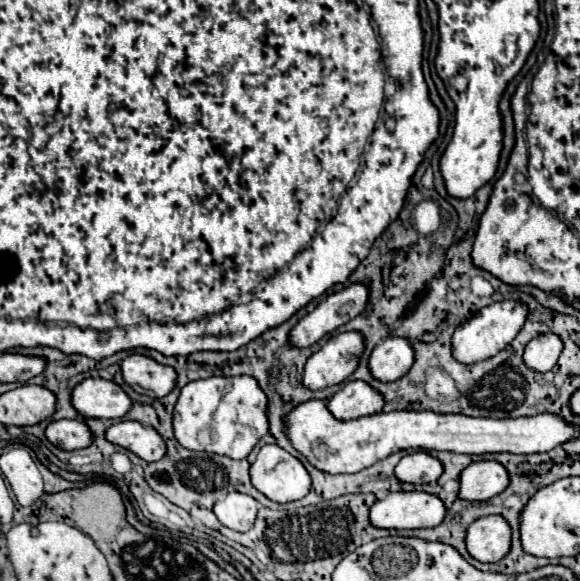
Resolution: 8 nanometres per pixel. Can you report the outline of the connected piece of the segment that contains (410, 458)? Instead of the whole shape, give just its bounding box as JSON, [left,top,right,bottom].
[394,452,442,484]

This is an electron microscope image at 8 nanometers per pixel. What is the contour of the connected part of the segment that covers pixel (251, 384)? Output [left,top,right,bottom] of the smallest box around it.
[174,376,268,458]

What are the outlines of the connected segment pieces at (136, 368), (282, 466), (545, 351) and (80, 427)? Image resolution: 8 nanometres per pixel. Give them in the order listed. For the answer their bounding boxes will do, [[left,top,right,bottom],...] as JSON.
[[120,354,176,398],[250,444,310,504],[524,334,562,372],[46,420,92,450]]

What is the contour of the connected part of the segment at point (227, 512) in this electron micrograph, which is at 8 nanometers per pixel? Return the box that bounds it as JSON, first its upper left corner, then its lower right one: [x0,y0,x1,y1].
[212,492,260,532]

